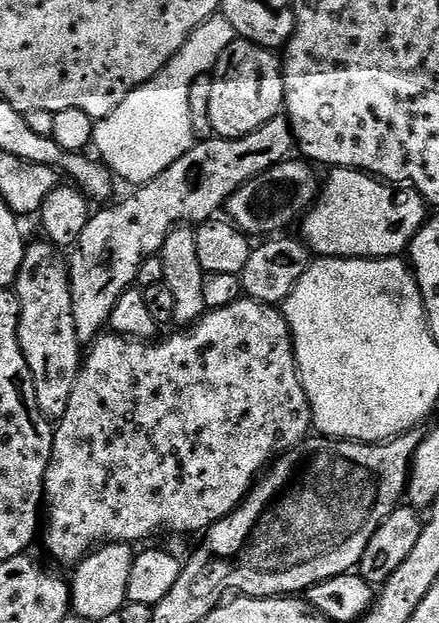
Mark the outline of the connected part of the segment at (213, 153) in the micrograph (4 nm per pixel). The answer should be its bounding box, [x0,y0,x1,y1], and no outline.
[68,114,295,345]

